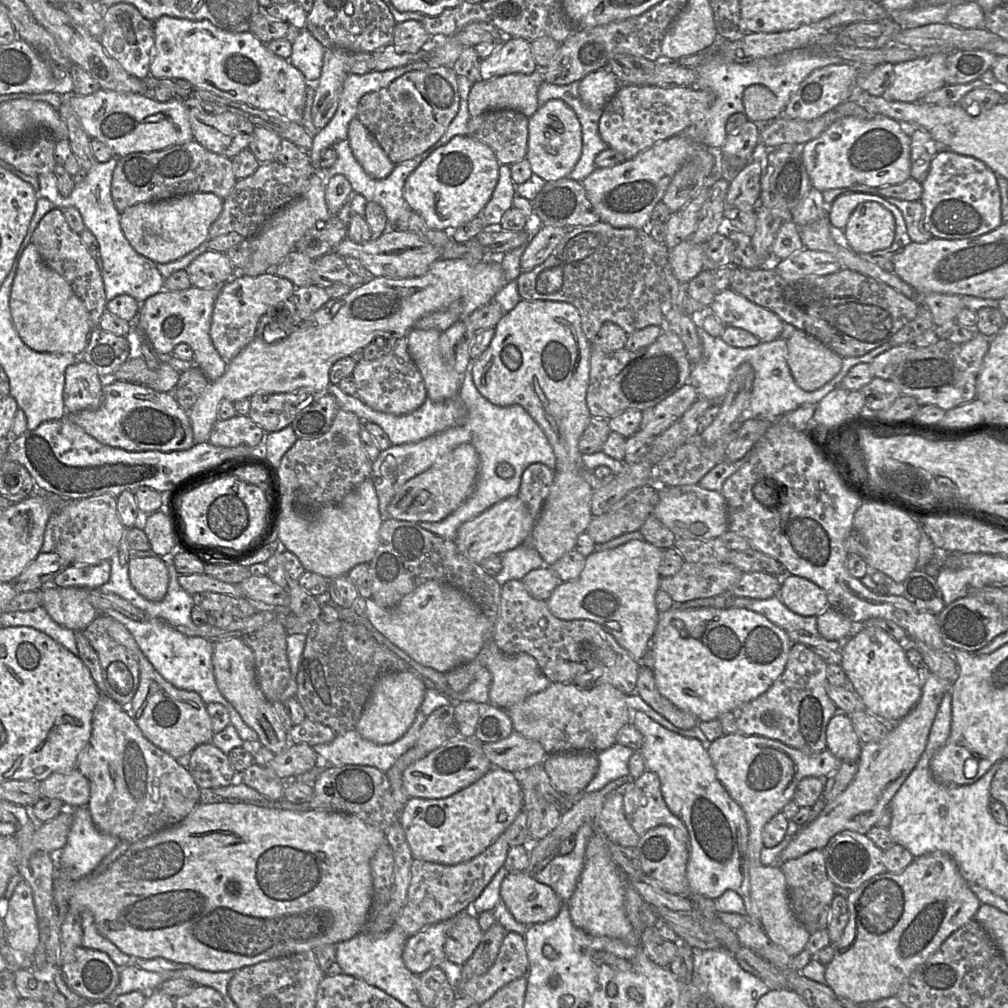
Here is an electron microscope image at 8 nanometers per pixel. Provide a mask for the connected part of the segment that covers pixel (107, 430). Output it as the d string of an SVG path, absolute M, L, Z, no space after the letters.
M100 376L100 378L103 384L103 398L100 407L96 410L83 410L66 415L98 442L130 452L184 451L195 445L188 413L179 406L172 393L158 392L144 385L118 381L113 376Z

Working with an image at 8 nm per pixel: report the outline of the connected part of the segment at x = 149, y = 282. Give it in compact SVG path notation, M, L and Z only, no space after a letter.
M112 157L103 163L97 161L87 172L86 178L81 183L75 184L69 196L63 196L59 192L54 172L42 174L38 177L38 197L47 198L56 208L74 206L81 213L85 228L95 235L99 243L102 279L107 301L118 295L126 294L141 304L164 289L165 278L157 269L154 261L134 250L121 229L120 213L114 205L111 194L112 176L118 159L119 157Z

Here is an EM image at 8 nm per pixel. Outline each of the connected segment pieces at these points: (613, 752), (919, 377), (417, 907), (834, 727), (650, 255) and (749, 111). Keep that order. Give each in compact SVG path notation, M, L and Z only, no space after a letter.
M617 743L596 753L599 761L598 771L585 788L584 793L599 791L608 783L628 776L630 774L629 760L633 753L633 749Z
M976 331L974 337L965 343L956 344L939 339L907 356L890 380L898 387L901 395L913 397L921 406L936 405L948 411L976 398L977 377L989 346L990 338Z
M502 833L497 840L482 853L459 864L444 865L413 859L411 865L411 878L407 891L407 900L400 915L396 919L395 924L403 929L407 937L410 937L431 924L448 920L459 912L471 909L472 903L479 897L497 871L504 866L509 848L506 837Z
M836 713L826 728L826 749L840 761L858 761L862 745L849 717Z
M601 220L589 226L568 229L548 258L516 279L523 300L551 300L572 304L579 312L586 339L591 342L606 321L619 325L630 335L650 325L665 326L661 311L664 269L669 266L669 249L656 242L648 229L615 228Z
M755 84L743 93L745 115L749 121L769 121L780 117L784 108L774 93L766 86Z

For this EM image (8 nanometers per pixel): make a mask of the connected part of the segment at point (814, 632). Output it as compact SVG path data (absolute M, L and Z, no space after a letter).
M776 595L769 599L750 599L734 597L733 608L744 608L765 616L770 622L786 632L792 644L819 647L827 652L840 652L844 641L829 641L817 629L817 617L795 614L780 601Z

